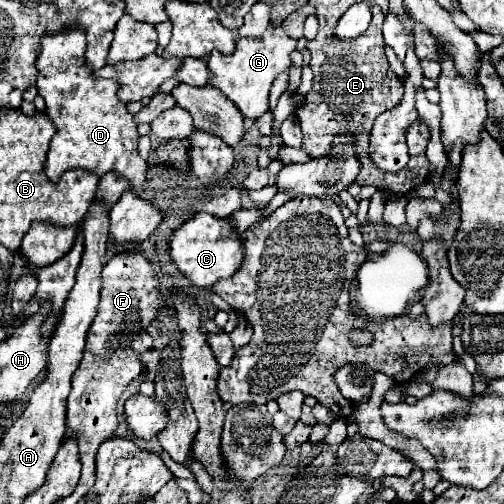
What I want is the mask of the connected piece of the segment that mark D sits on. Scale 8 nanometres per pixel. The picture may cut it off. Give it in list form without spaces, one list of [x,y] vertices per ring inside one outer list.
[[[78,24],[42,38],[42,52],[36,64],[36,86],[38,94],[46,100],[46,112],[50,120],[56,124],[56,134],[50,142],[44,172],[50,180],[58,180],[68,168],[84,168],[98,176],[114,170],[124,178],[130,178],[136,194],[142,194],[148,164],[138,154],[138,132],[134,116],[116,96],[122,84],[114,78],[94,78],[94,68],[84,60],[84,50],[86,30]]]

